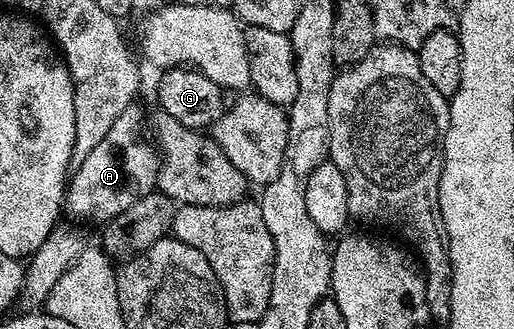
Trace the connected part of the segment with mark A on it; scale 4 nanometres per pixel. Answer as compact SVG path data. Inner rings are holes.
M133 103L125 110L121 110L121 118L109 126L109 134L89 150L89 154L84 160L78 161L77 167L70 173L67 190L65 193L65 212L71 216L76 216L79 220L100 220L106 222L112 220L117 214L129 210L133 202L137 202L145 194L156 191L157 179L159 176L159 153L150 143L139 140L139 131L144 131L145 116L139 109L138 103Z

